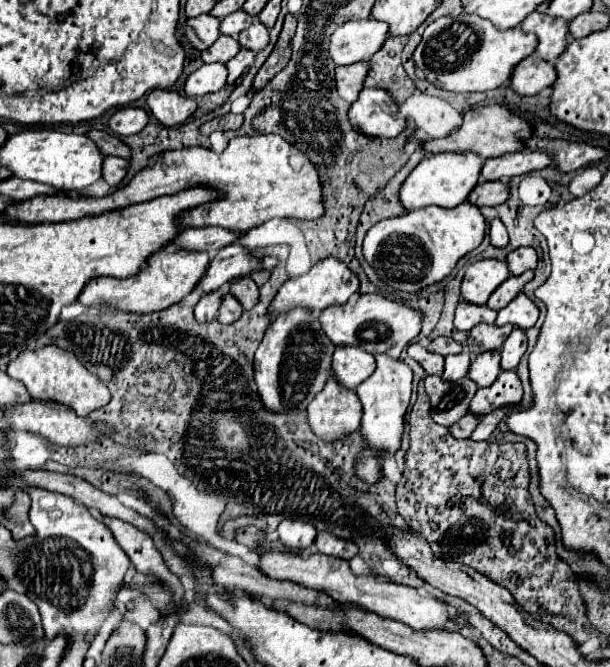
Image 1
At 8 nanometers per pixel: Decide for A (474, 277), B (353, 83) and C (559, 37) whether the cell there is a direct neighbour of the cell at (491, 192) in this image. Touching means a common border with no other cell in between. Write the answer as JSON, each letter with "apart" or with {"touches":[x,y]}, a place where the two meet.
{"A":"apart","B":"apart","C":"apart"}

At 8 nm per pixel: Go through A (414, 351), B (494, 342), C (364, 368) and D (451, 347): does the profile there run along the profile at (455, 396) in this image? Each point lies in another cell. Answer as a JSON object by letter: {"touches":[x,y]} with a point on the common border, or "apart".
{"A":{"touches":[433,375]},"B":"apart","C":"apart","D":"apart"}

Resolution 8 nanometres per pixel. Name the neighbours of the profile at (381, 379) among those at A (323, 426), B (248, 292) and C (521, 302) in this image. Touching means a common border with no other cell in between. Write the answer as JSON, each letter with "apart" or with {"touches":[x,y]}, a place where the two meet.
{"A":{"touches":[361,407]},"B":"apart","C":"apart"}

